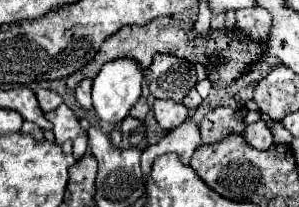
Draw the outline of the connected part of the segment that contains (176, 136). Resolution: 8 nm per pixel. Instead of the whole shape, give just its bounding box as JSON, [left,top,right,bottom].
[142,123,200,181]

